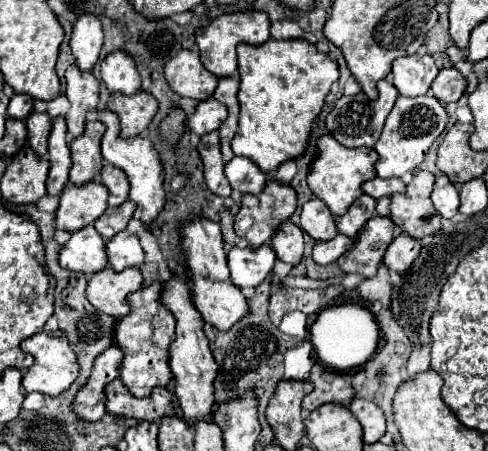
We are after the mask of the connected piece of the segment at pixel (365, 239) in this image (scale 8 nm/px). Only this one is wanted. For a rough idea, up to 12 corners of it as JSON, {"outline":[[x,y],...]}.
{"outline":[[386,216],[370,218],[354,246],[340,256],[344,272],[366,278],[376,268],[396,226]]}

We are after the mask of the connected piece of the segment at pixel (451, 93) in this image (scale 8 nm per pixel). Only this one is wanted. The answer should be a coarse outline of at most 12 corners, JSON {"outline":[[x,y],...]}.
{"outline":[[442,68],[432,94],[442,102],[458,102],[466,80],[456,68]]}

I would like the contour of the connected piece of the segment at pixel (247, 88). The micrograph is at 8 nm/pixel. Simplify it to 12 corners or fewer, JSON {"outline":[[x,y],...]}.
{"outline":[[302,38],[238,44],[224,174],[258,194],[304,154],[338,66]]}

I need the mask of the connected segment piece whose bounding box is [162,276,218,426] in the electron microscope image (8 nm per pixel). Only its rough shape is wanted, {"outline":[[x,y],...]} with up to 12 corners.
{"outline":[[188,282],[162,302],[176,318],[170,346],[184,422],[214,422],[218,366]]}

